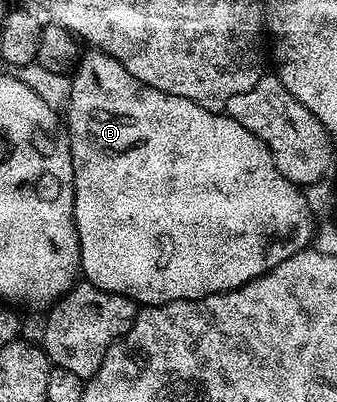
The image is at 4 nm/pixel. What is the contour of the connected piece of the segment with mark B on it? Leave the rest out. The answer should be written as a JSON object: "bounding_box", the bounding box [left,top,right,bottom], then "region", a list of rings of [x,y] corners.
{"bounding_box":[64,49,316,307],"region":[[[97,49],[81,52],[70,84],[72,97],[64,112],[64,123],[70,136],[74,170],[74,224],[78,230],[82,254],[81,274],[85,282],[91,283],[93,287],[128,297],[136,305],[155,307],[181,299],[203,299],[209,295],[235,291],[245,283],[268,273],[298,251],[305,251],[311,246],[316,232],[313,211],[315,208],[306,199],[305,190],[299,184],[288,181],[288,177],[284,177],[284,173],[276,169],[276,161],[264,141],[248,133],[244,125],[240,125],[225,113],[209,111],[188,99],[176,99],[167,97],[163,91],[151,91],[148,85],[134,82],[132,76],[127,75],[112,56]]]}

